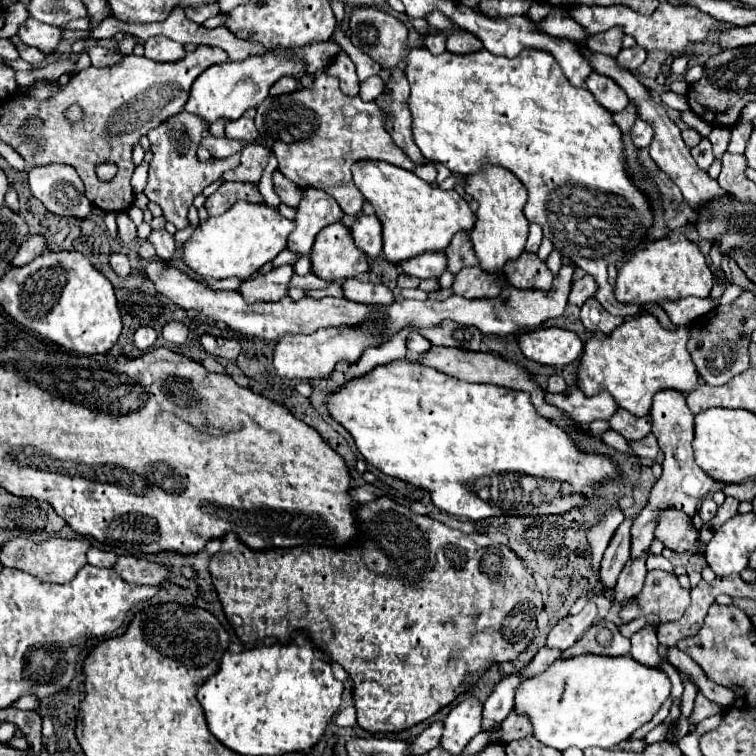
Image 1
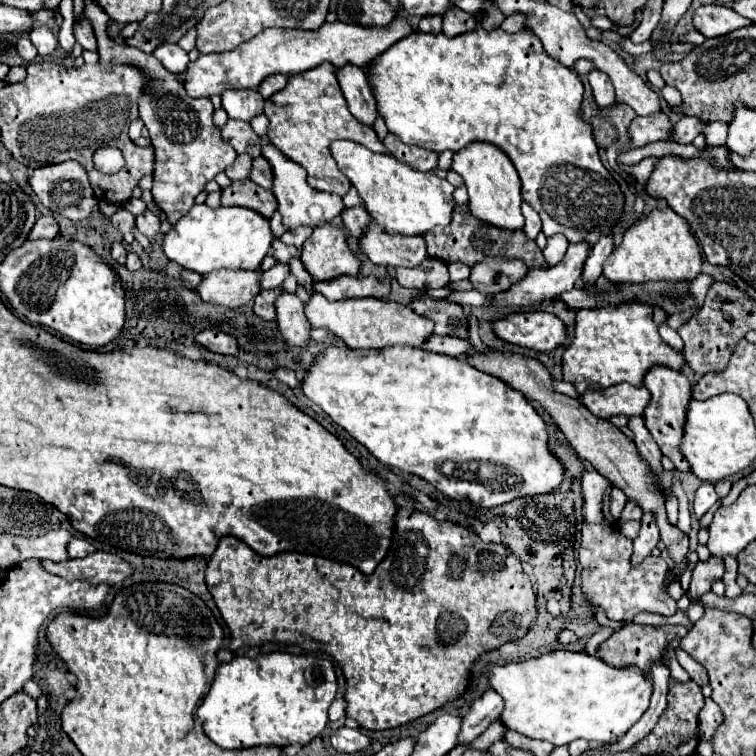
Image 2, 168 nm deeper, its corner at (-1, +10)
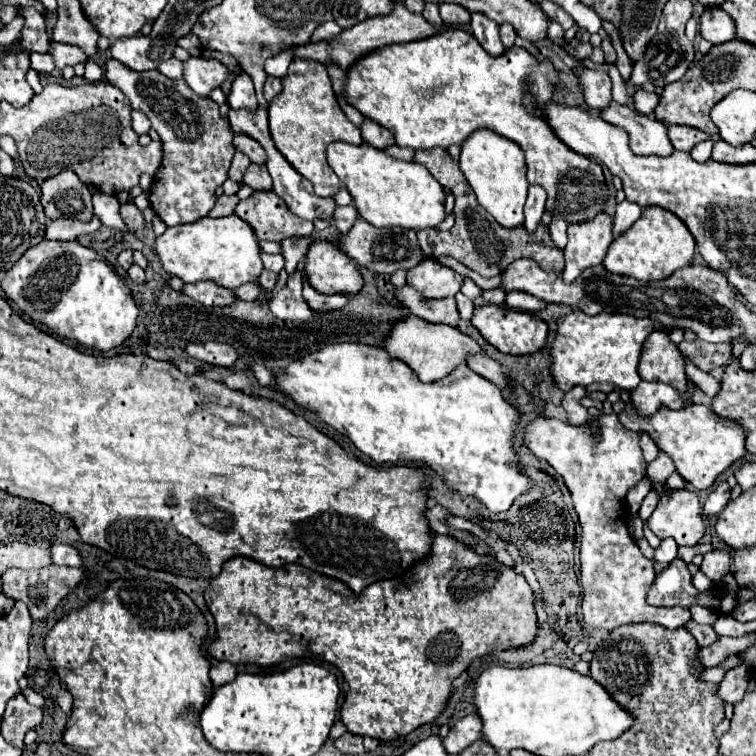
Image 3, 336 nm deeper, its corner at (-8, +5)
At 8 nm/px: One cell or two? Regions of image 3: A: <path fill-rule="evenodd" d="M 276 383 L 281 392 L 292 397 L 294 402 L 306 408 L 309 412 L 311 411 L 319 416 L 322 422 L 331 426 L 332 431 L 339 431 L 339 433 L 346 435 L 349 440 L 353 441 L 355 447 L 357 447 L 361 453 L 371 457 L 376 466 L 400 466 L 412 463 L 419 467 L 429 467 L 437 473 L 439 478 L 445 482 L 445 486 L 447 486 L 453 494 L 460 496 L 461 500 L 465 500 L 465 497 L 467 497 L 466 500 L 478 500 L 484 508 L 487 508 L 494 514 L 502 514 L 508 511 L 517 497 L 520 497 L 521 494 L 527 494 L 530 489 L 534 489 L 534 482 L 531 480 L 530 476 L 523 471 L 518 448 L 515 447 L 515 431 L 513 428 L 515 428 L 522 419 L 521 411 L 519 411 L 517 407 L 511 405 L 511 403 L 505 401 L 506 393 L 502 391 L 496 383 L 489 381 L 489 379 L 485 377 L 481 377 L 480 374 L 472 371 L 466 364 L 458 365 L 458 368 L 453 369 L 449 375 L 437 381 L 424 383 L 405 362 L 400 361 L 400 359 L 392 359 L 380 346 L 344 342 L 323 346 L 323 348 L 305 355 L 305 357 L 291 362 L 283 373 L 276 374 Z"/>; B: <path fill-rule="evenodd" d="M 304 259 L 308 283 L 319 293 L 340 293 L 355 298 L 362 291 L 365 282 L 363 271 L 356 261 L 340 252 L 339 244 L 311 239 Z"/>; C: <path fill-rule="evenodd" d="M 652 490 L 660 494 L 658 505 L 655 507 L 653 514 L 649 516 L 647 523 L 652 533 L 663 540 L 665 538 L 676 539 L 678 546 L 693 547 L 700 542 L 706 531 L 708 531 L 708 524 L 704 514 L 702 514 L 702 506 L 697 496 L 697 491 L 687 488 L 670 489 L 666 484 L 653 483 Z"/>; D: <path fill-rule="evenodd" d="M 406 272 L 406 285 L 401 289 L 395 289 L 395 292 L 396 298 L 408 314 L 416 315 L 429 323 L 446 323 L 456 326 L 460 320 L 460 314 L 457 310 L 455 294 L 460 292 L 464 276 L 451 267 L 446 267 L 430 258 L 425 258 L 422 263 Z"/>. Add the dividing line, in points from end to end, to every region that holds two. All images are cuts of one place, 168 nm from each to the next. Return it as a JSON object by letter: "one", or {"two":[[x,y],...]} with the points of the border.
{"A":"one","B":"one","C":"one","D":{"two":[[406,285],[409,284],[419,293],[429,298],[443,298],[447,296],[454,298]]}}

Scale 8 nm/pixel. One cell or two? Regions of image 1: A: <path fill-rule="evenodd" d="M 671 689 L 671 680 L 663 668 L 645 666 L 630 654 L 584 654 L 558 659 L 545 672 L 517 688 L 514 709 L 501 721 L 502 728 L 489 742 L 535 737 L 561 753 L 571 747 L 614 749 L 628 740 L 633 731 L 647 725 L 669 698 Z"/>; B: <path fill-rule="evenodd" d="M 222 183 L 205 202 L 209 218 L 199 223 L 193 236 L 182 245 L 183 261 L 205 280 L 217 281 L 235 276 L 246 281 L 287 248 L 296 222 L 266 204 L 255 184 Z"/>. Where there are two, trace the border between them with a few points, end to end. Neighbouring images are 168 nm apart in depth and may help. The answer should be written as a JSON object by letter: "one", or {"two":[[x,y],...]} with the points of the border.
{"A":{"two":[[514,708],[518,713],[524,713],[530,719],[532,736]]},"B":{"two":[[263,202],[241,199],[223,213],[209,217]]}}

